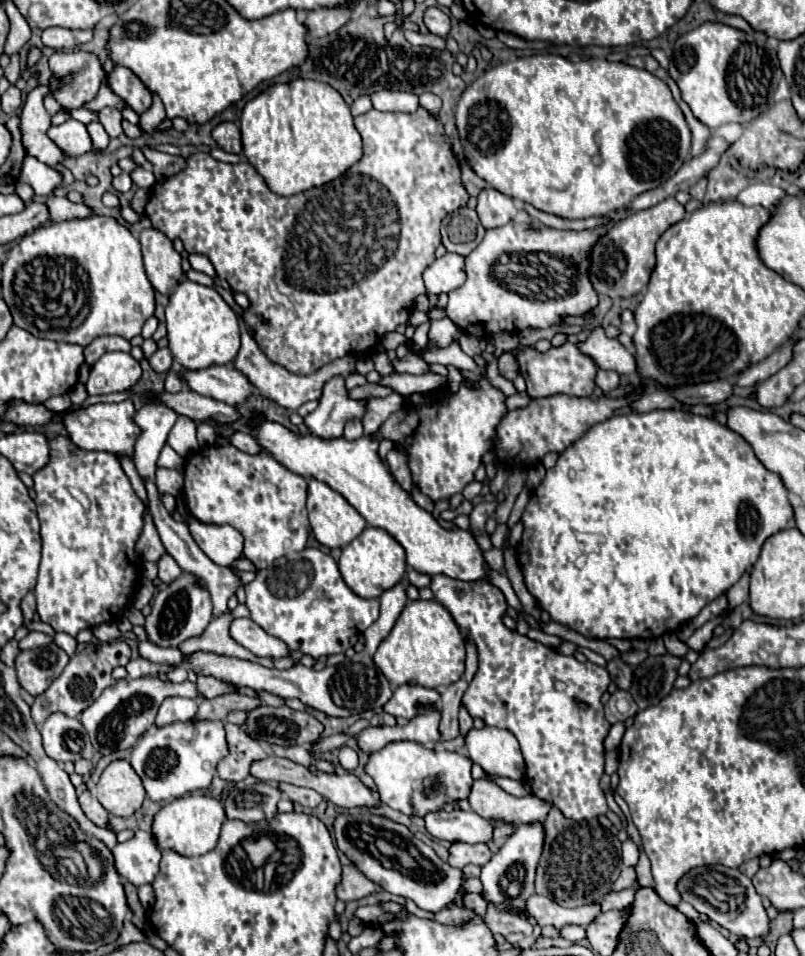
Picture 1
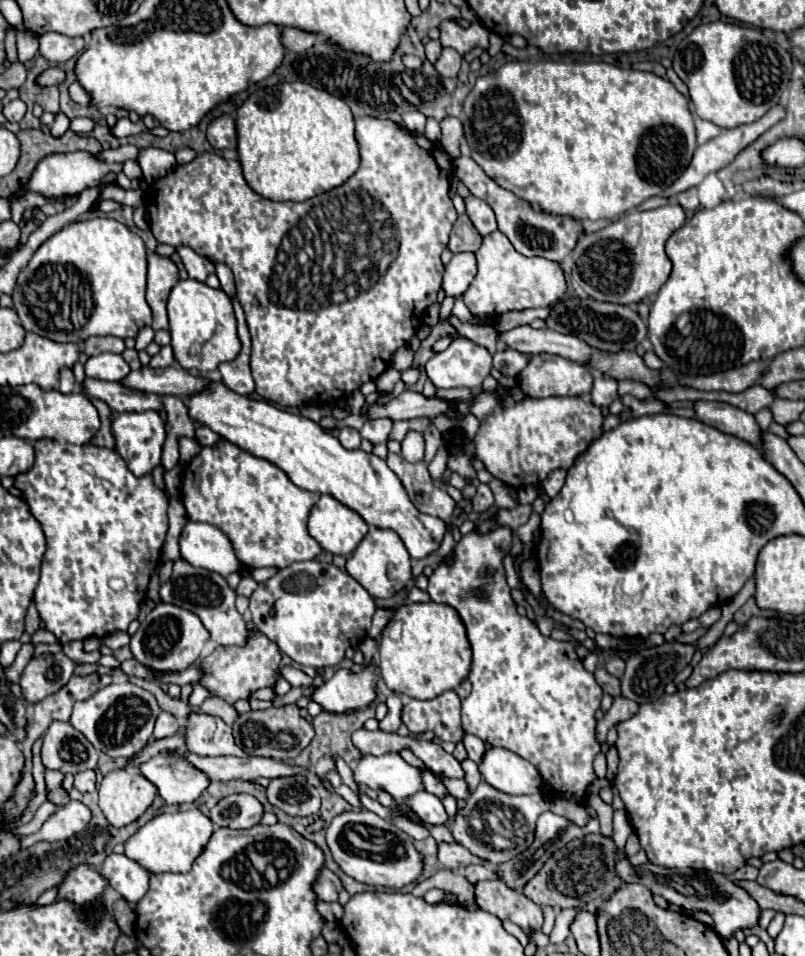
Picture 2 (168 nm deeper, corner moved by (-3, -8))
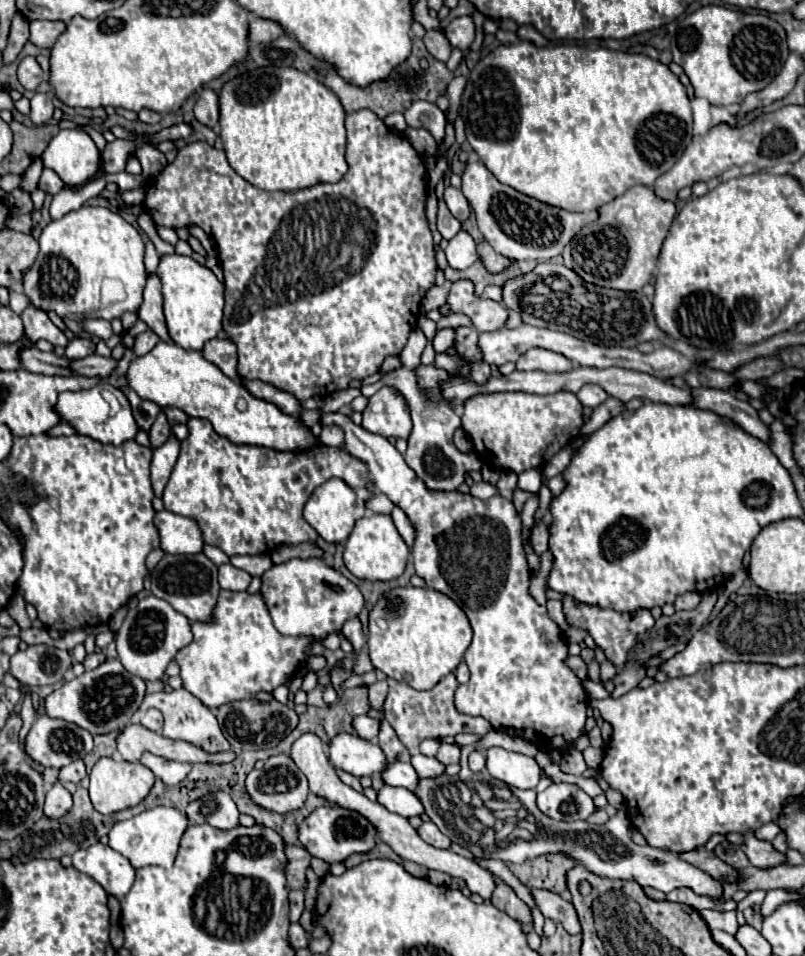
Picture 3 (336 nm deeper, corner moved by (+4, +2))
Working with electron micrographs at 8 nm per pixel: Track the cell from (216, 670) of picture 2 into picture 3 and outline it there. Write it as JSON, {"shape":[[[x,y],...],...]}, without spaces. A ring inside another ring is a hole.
{"shape":[[[221,590],[207,622],[191,622],[193,640],[175,656],[183,688],[207,708],[253,698],[257,692],[273,692],[285,684],[305,664],[315,642],[313,636],[283,636],[273,628],[273,620],[263,596],[249,592]]]}

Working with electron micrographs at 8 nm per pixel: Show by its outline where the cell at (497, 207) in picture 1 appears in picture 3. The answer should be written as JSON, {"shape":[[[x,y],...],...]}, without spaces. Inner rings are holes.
{"shape":[[[447,186],[445,192],[443,192],[443,200],[445,200],[449,212],[451,212],[459,222],[465,222],[465,220],[469,218],[471,208],[469,208],[469,202],[467,202],[467,198],[463,196],[461,190],[457,190],[457,188],[453,188],[453,186]]]}

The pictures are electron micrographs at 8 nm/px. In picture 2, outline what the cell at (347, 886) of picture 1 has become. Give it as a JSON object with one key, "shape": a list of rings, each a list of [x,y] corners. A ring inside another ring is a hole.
{"shape":[[[324,868],[322,874],[320,874],[320,880],[314,884],[314,890],[316,890],[316,896],[320,900],[336,902],[338,900],[338,892],[342,890],[342,882],[340,882],[340,878],[334,872]]]}

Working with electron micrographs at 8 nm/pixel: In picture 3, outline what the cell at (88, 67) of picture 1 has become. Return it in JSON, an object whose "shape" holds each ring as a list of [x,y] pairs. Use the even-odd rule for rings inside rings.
{"shape":[[[25,56],[21,62],[19,62],[19,68],[17,68],[17,78],[21,82],[23,88],[27,90],[37,90],[39,82],[41,82],[41,76],[43,76],[43,70],[39,68],[37,60],[33,56]]]}

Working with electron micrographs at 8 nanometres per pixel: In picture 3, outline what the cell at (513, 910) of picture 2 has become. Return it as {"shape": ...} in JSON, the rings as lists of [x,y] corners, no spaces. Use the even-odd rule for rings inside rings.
{"shape":[[[497,879],[491,902],[497,909],[509,912],[513,918],[521,918],[521,926],[525,932],[529,932],[533,928],[529,906],[519,899],[513,889],[501,879]]]}

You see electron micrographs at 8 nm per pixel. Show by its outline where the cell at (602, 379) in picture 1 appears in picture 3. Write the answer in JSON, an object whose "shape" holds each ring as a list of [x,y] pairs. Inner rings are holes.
{"shape":[[[593,384],[583,386],[575,396],[579,398],[579,402],[581,402],[583,406],[589,406],[589,408],[595,408],[595,406],[603,404],[603,402],[609,398],[609,396],[605,394],[605,390],[601,390],[601,386],[593,386]]]}

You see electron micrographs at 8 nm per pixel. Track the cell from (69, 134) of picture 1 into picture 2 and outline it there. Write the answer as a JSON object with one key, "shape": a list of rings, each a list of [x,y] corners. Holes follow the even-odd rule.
{"shape":[[[58,112],[54,124],[50,126],[50,134],[52,134],[54,138],[62,138],[68,130],[70,130],[70,120],[68,120],[62,112]]]}

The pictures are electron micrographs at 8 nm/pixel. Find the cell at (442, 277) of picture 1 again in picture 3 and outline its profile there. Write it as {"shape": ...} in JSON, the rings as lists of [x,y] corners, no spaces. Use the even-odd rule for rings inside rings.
{"shape":[[[461,230],[457,236],[453,236],[449,240],[449,246],[445,248],[447,254],[447,262],[451,268],[457,270],[465,270],[469,268],[479,256],[477,256],[477,244],[471,238],[471,234],[467,234],[465,230]]]}

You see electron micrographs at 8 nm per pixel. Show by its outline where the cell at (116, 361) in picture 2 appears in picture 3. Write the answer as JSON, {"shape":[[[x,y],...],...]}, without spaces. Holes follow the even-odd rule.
{"shape":[[[79,336],[71,338],[69,344],[65,346],[65,356],[67,358],[85,358],[85,356],[89,356],[93,352],[95,352],[95,344],[85,340],[85,338],[79,338]]]}

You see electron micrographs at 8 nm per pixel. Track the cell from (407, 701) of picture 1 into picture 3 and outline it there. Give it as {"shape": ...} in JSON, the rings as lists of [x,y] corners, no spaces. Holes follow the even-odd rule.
{"shape":[[[357,716],[353,718],[353,732],[367,740],[367,742],[377,742],[377,732],[379,732],[379,720],[369,718],[369,716]]]}

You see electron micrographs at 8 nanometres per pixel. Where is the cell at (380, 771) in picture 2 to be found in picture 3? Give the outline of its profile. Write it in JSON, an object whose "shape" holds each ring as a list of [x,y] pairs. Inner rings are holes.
{"shape":[[[337,734],[329,742],[329,762],[333,768],[361,778],[381,772],[385,768],[387,756],[377,744],[365,742],[355,734]]]}

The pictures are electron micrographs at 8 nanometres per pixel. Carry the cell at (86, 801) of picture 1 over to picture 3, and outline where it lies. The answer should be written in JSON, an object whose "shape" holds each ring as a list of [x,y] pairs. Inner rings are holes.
{"shape":[[[55,782],[49,790],[47,790],[47,798],[45,798],[45,816],[49,818],[61,818],[61,814],[69,812],[71,806],[71,794],[63,788],[61,782]]]}

